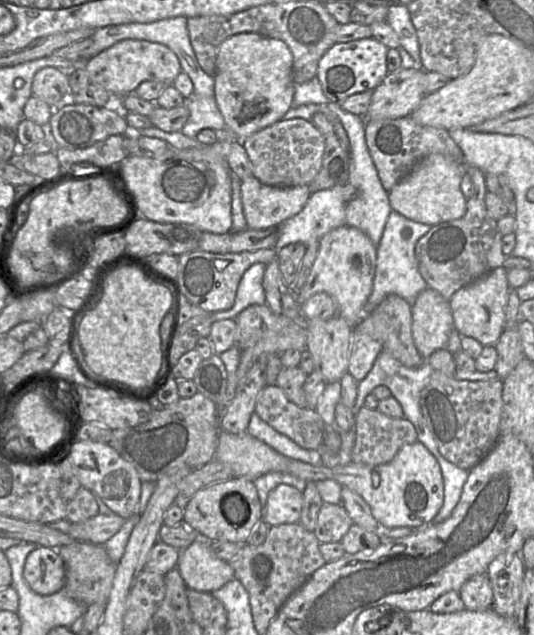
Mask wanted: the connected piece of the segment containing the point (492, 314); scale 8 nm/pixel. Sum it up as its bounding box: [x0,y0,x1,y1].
[450,266,511,347]

